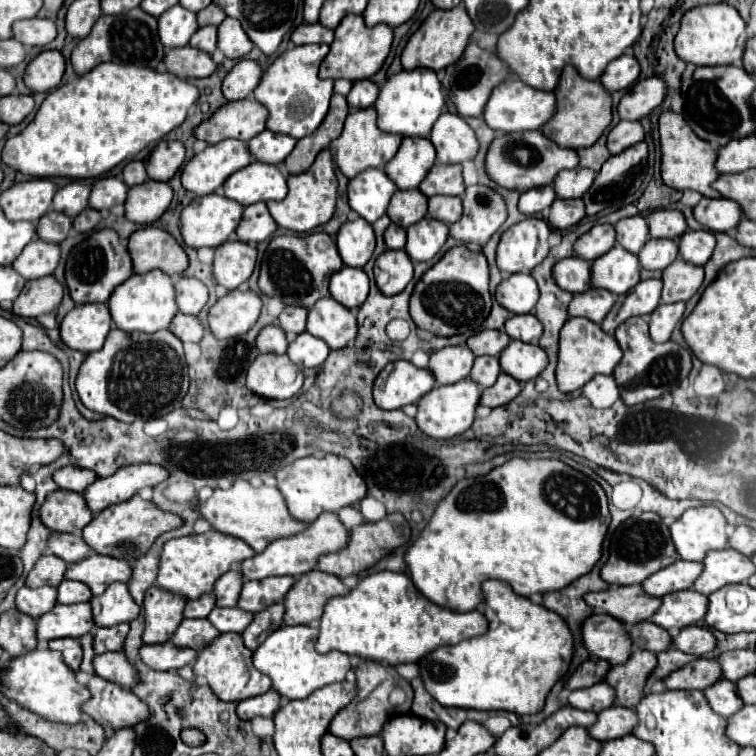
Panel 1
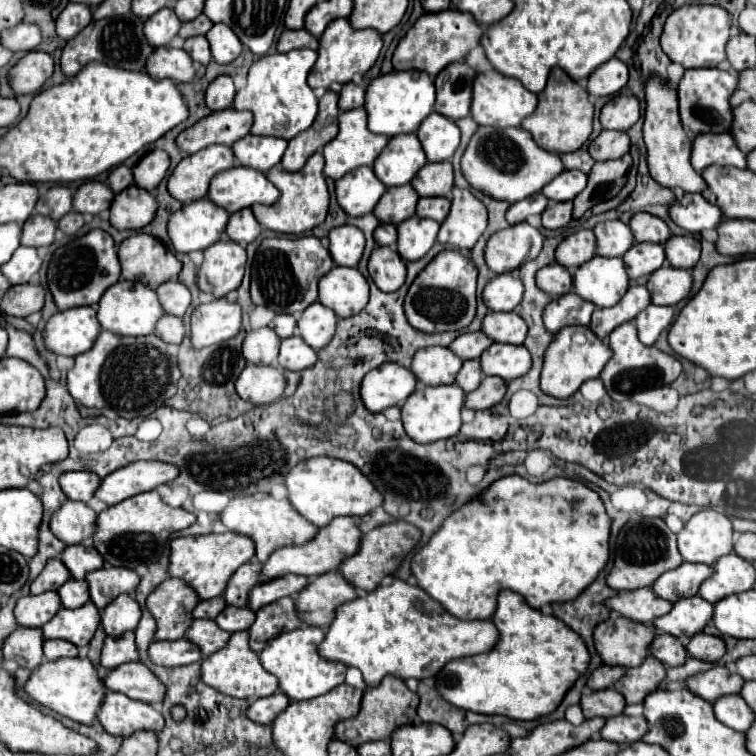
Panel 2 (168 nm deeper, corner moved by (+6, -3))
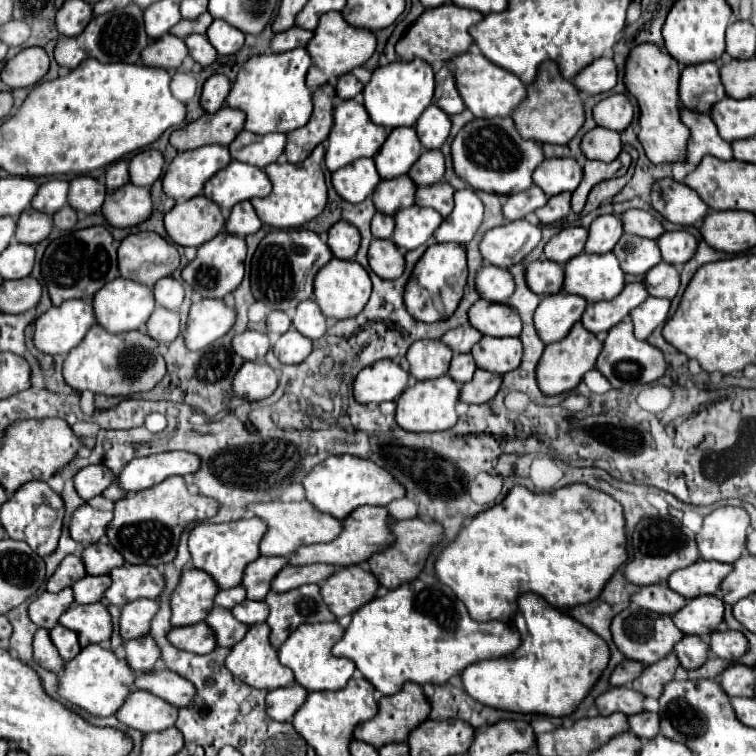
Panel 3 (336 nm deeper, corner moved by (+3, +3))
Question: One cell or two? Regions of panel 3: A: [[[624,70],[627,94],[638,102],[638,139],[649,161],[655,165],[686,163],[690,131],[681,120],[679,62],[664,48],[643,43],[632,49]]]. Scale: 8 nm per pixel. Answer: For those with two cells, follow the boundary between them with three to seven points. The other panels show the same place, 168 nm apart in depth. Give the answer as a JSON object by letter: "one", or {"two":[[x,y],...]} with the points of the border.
{"A":"one"}

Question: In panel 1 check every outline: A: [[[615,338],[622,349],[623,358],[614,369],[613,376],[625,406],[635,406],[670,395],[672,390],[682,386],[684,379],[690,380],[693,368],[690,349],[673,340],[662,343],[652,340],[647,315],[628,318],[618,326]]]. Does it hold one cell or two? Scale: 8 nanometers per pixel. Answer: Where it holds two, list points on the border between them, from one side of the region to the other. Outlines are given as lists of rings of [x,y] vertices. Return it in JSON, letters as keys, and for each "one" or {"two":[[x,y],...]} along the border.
{"A":"one"}

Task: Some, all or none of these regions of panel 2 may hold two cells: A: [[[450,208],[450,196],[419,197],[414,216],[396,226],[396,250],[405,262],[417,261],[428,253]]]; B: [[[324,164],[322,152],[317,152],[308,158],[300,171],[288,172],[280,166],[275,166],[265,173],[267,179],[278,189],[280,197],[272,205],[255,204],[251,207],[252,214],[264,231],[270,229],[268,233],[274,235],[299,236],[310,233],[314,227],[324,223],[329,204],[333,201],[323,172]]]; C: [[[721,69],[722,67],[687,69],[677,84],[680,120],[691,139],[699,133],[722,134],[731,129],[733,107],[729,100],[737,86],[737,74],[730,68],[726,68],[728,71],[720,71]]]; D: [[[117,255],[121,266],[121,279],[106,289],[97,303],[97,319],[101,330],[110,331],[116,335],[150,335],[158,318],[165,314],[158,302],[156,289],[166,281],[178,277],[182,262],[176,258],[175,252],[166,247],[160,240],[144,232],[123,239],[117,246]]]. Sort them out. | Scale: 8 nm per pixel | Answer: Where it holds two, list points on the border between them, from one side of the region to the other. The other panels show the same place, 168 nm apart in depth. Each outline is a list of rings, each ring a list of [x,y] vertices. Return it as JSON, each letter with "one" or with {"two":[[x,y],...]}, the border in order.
{"A":{"two":[[414,214],[433,219],[440,224]]},"B":"one","C":"one","D":{"two":[[121,278],[137,280],[154,290]]}}

